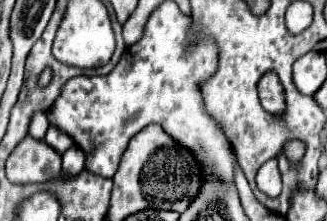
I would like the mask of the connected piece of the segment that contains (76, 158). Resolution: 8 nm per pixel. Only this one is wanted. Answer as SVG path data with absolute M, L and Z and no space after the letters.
M72 146L70 150L66 150L66 154L62 154L62 172L68 178L78 176L84 170L84 154L82 150L78 150L78 146Z

